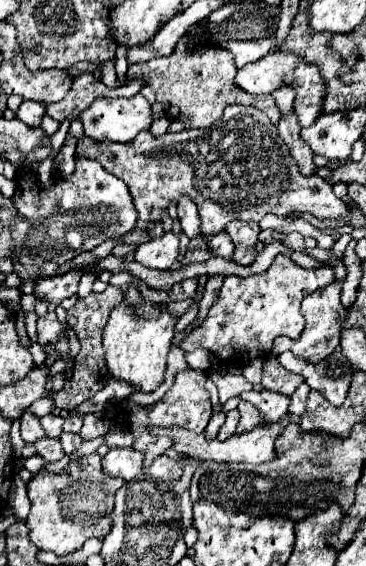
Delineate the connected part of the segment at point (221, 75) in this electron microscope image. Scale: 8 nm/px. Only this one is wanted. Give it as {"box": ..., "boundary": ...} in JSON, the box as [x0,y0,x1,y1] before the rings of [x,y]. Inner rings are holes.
{"box":[128,41,280,129],"boundary":[[[180,41],[172,55],[156,57],[146,63],[130,65],[128,79],[142,77],[156,93],[156,101],[164,107],[168,119],[182,121],[186,129],[196,127],[212,127],[224,113],[228,105],[254,105],[264,111],[270,121],[280,121],[280,111],[272,99],[272,95],[250,95],[236,87],[234,83],[236,65],[228,51],[218,51],[218,47],[190,47],[188,41]]]}

